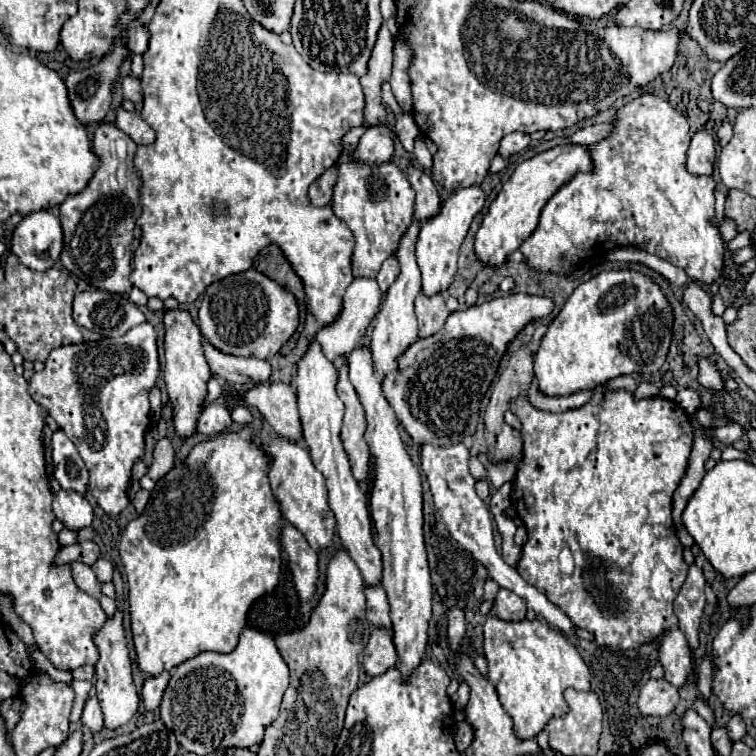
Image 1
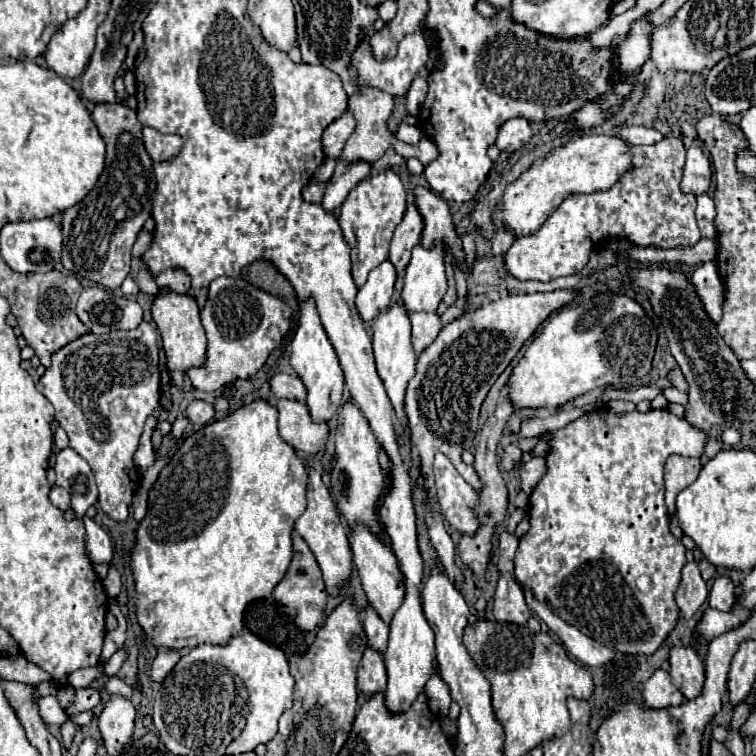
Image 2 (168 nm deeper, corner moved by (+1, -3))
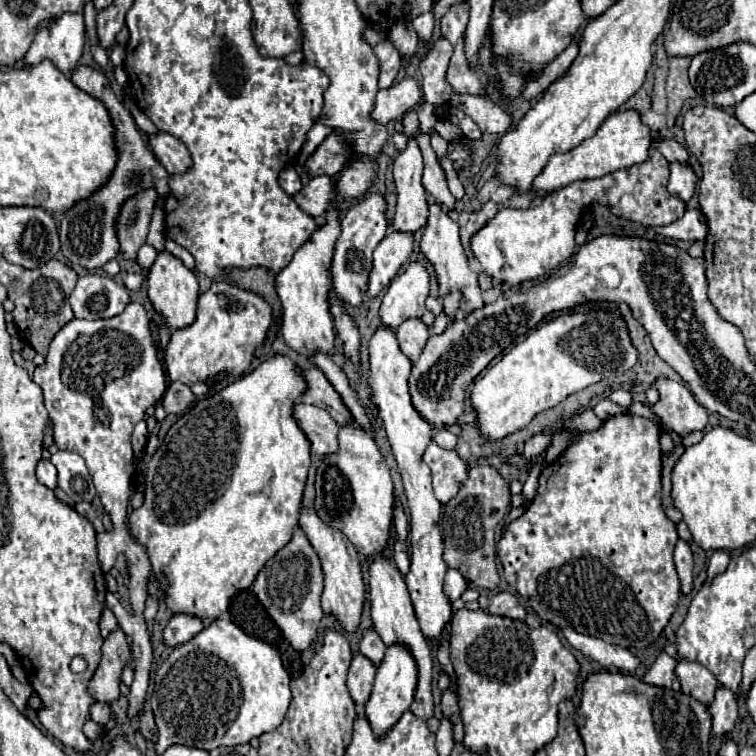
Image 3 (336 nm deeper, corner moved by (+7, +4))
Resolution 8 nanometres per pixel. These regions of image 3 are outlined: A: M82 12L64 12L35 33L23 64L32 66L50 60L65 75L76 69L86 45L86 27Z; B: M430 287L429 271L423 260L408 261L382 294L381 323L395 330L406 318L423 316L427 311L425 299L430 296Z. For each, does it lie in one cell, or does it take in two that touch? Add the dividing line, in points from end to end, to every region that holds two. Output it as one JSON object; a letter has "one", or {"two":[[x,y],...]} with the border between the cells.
{"A":"one","B":"one"}

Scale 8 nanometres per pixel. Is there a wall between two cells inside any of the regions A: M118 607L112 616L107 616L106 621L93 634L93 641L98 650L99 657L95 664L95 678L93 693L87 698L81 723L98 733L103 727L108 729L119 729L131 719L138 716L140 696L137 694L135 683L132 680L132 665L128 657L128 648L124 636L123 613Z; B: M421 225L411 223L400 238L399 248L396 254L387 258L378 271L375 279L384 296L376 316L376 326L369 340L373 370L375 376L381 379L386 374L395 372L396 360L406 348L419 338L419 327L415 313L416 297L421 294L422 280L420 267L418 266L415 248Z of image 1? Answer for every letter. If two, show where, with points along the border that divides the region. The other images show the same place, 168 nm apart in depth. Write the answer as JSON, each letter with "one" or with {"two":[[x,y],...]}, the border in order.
{"A":{"two":[[93,693],[99,701],[104,726]]},"B":{"two":[[395,254],[398,262],[398,273],[384,295]]}}

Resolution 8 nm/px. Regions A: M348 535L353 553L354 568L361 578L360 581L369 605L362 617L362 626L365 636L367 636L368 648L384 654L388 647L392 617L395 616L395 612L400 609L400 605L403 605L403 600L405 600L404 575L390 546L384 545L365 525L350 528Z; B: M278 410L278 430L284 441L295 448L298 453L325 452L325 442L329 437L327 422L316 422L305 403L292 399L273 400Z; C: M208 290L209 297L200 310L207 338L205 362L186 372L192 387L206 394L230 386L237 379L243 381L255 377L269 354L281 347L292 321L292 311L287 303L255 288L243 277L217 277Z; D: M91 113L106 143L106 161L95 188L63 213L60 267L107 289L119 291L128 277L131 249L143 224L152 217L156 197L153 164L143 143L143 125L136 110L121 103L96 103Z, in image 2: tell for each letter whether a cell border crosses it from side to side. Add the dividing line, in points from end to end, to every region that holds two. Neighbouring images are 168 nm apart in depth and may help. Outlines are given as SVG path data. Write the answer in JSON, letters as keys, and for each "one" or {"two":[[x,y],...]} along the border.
{"A":{"two":[[369,606],[379,616],[389,625]]},"B":"one","C":"one","D":"one"}

